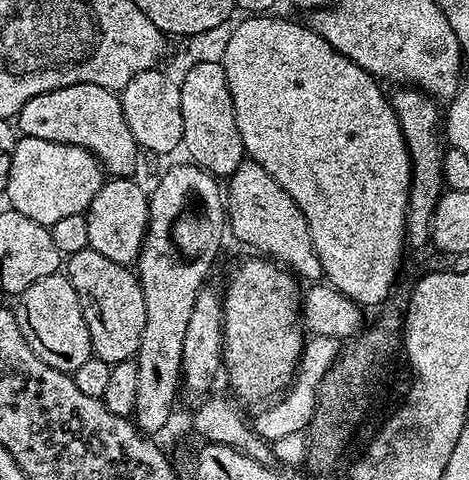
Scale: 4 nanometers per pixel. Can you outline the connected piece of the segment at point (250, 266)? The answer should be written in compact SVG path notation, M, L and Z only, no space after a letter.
M268 258L253 259L257 260L243 261L230 274L229 285L225 288L225 294L223 292L223 372L229 375L233 392L243 403L261 406L280 397L293 383L307 340L301 337L303 292L297 289L298 277Z

